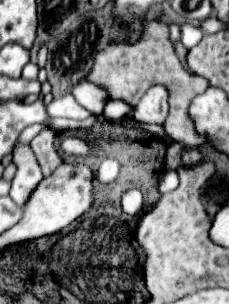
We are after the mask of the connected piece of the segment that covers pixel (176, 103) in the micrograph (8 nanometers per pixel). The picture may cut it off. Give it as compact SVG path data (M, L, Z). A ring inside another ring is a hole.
M144 20L140 36L136 40L122 40L108 44L102 52L94 56L94 66L84 80L96 86L104 86L104 90L112 100L138 100L140 92L146 92L152 84L164 84L170 92L170 114L166 118L168 136L174 142L188 148L206 142L202 136L196 136L196 130L192 128L192 120L188 116L188 104L194 96L202 94L208 88L208 82L202 76L192 76L192 72L188 72L180 64L174 46L168 38L166 24L158 20ZM120 88L132 88L132 92L124 92L124 96L120 96Z

